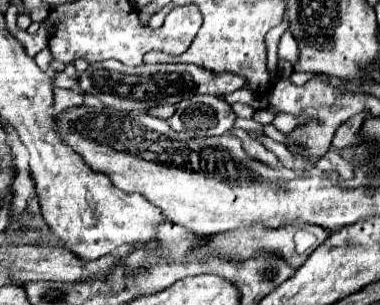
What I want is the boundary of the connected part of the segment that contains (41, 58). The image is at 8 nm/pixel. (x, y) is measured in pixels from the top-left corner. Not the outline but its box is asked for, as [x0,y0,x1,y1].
[34,48,55,77]

